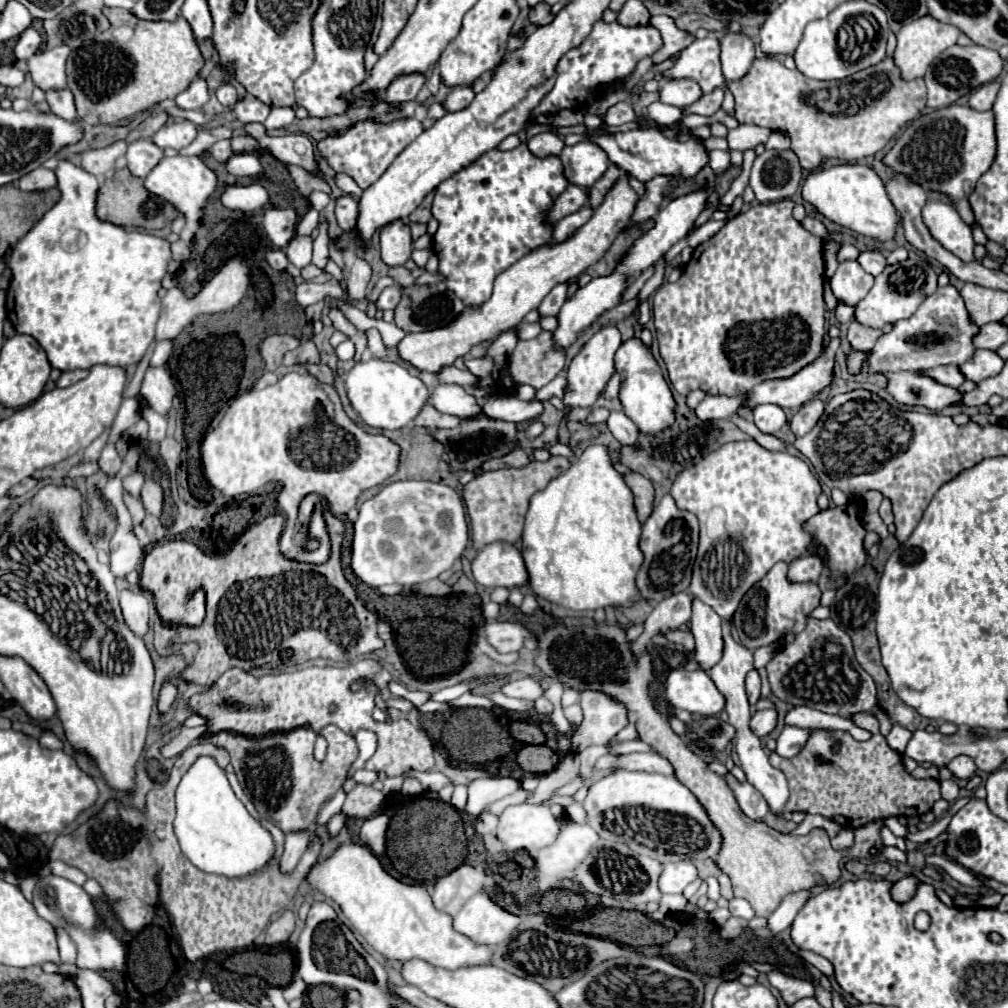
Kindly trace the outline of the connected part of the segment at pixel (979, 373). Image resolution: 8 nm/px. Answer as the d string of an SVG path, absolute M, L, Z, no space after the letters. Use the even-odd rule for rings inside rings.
M976 349L974 357L968 359L968 363L960 365L960 373L970 381L980 383L982 379L998 375L1002 371L1002 367L1004 367L1004 361L994 351Z

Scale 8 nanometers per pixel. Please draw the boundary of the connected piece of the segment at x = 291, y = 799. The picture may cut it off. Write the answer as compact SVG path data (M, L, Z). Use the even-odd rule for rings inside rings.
M326 725L320 733L312 731L310 727L296 727L262 737L220 731L218 745L230 751L236 777L240 785L248 789L250 801L254 803L258 815L264 811L262 817L274 821L284 833L310 827L320 811L320 805L338 793L348 777L348 769L358 759L358 745L354 737L346 735L336 725ZM318 735L328 741L328 755L324 763L316 761L312 755Z

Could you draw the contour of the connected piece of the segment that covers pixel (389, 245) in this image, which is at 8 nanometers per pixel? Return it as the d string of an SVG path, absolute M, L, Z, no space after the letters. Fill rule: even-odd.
M396 221L380 231L382 261L386 265L404 265L412 255L412 237L410 227L404 221Z

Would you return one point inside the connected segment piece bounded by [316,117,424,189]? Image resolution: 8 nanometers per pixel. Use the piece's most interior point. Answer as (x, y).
(364, 151)

